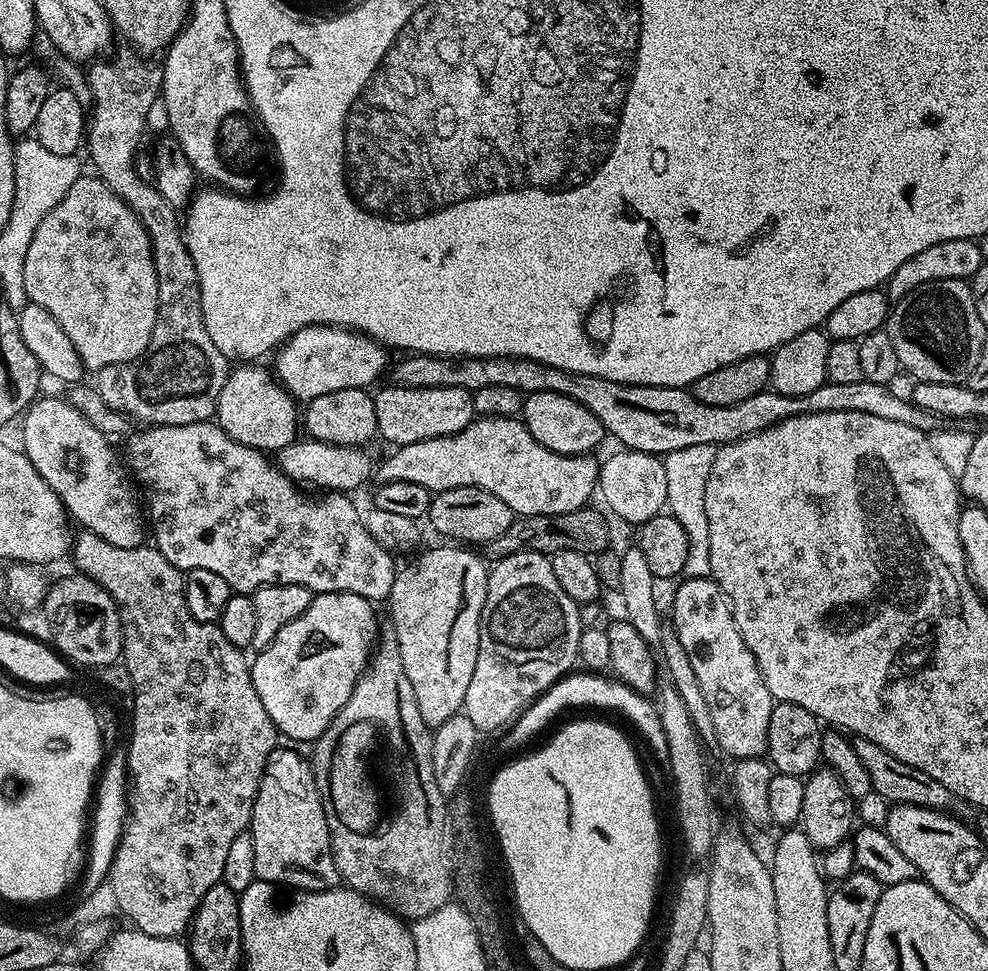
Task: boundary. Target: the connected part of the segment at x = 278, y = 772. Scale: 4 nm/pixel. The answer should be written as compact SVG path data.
M281 750L273 751L268 757L268 764L264 768L264 776L260 779L260 789L256 795L256 801L252 807L252 822L250 831L252 833L252 841L254 842L254 870L256 871L256 879L264 880L268 884L277 886L285 886L289 884L289 889L299 890L301 892L321 892L327 888L335 888L341 883L340 871L336 868L334 862L334 849L332 847L332 830L328 826L328 815L324 812L325 801L322 799L317 786L316 778L312 774L311 763L307 759L304 760L296 752L280 752Z

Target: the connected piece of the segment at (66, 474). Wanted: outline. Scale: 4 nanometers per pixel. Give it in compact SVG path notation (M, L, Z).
M56 396L37 398L28 405L23 413L24 444L22 451L28 460L42 474L42 478L58 494L64 503L64 511L73 521L80 523L81 529L93 532L98 538L110 542L110 546L138 548L146 540L146 516L142 511L142 500L134 487L129 469L122 463L122 456L112 449L113 441L103 436L80 411L69 404L67 399Z

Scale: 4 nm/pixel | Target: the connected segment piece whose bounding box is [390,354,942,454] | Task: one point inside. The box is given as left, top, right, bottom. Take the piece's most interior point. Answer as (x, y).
(650, 419)

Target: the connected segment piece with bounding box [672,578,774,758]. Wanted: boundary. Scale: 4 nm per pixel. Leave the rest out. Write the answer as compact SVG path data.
M684 578L680 582L676 588L676 597L672 600L672 608L676 611L674 629L691 665L694 666L698 681L701 682L703 697L709 702L710 714L716 719L717 741L722 742L722 746L724 742L724 752L732 756L731 758L763 757L774 701L770 690L764 685L762 674L756 668L754 654L748 652L746 642L742 642L738 626L732 620L732 602L711 578Z

